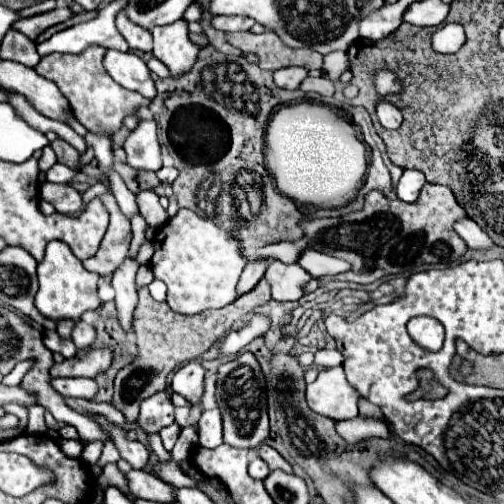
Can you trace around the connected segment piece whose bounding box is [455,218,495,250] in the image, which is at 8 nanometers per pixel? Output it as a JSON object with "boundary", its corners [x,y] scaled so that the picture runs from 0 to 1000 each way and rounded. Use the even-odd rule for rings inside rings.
{"boundary":[[[923,433],[923,437],[911,437],[903,444],[903,456],[907,464],[923,476],[923,484],[938,496],[970,496],[978,492],[982,484],[974,480],[974,472],[950,452],[950,444],[942,444],[935,433]]]}

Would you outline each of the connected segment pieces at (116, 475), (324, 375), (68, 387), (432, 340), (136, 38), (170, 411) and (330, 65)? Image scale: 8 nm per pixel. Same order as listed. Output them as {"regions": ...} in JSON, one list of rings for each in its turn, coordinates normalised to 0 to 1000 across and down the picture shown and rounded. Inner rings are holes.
{"regions":[[[[224,921],[224,925],[208,925],[208,929],[204,929],[204,937],[200,937],[200,940],[196,940],[196,948],[192,948],[192,960],[196,960],[200,968],[228,964],[228,968],[236,968],[244,980],[256,980],[252,948],[232,933],[232,925],[228,925],[228,921]]],[[[677,726],[633,738],[629,754],[609,766],[605,786],[613,810],[637,825],[665,833],[708,825],[712,782],[692,766]]],[[[101,750],[101,766],[125,790],[185,790],[192,782],[192,762],[181,750]]],[[[843,627],[815,631],[808,639],[808,659],[819,671],[819,679],[835,683],[835,690],[843,694],[863,698],[879,687],[879,647],[859,631],[843,631]]],[[[248,16],[236,20],[236,28],[232,28],[232,56],[256,83],[260,99],[284,99],[284,103],[300,99],[300,63],[280,56],[276,48],[260,44],[248,28]]],[[[327,774],[296,786],[280,802],[276,845],[288,857],[315,857],[323,845],[335,845],[343,837],[347,837],[347,806],[335,794],[335,786],[331,786]]],[[[653,103],[641,123],[641,151],[669,159],[688,135],[692,135],[692,123],[685,103]]]]}

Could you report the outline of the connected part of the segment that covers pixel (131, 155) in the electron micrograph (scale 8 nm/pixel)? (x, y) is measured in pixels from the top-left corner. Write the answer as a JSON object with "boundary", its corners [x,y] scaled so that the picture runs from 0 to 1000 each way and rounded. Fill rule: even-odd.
{"boundary":[[[276,242],[244,286],[252,302],[252,325],[272,337],[319,333],[319,290],[312,282],[308,242]]]}

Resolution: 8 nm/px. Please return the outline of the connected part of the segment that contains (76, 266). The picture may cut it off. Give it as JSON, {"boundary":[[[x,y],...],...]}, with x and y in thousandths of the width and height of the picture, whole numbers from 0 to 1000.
{"boundary":[[[101,476],[93,484],[89,512],[73,528],[73,548],[77,548],[77,579],[69,587],[69,607],[97,635],[109,635],[109,639],[157,635],[165,619],[192,615],[200,603],[192,587],[196,544],[169,536],[161,516],[145,508],[137,488],[129,488],[117,476]]]}

